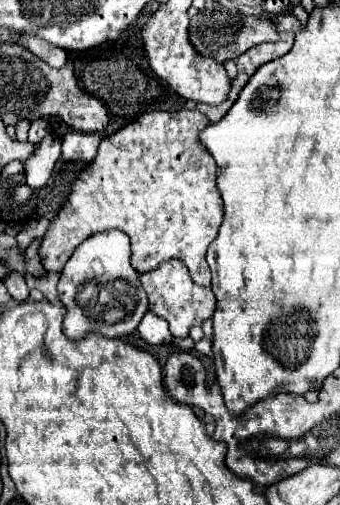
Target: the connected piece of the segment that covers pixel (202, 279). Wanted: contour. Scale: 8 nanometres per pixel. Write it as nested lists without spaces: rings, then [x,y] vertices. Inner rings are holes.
[[[151,110],[141,114],[135,122],[107,136],[99,144],[99,152],[93,162],[73,182],[73,190],[51,222],[45,238],[41,240],[39,256],[47,272],[61,272],[65,262],[71,258],[75,248],[89,236],[105,230],[121,230],[131,241],[131,265],[139,273],[157,268],[161,262],[179,258],[189,268],[189,276],[199,286],[211,286],[209,264],[205,252],[209,242],[217,236],[223,206],[221,194],[215,184],[215,162],[213,156],[201,146],[199,134],[209,126],[209,118],[199,110]]]

